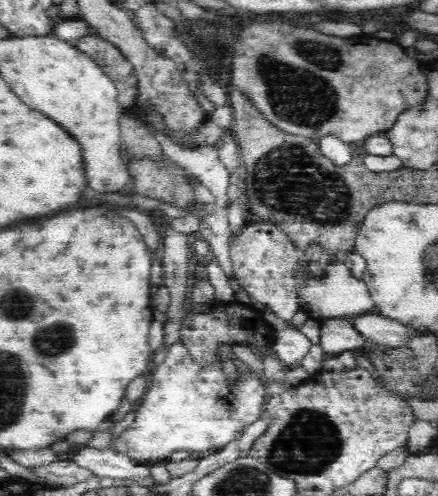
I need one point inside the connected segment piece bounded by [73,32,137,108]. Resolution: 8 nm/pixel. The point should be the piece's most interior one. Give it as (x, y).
(105, 54)

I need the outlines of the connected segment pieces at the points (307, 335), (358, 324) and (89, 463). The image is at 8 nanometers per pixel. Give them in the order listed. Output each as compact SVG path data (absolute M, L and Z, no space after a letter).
M288 327L282 332L278 332L274 340L274 349L278 353L278 358L287 364L296 364L301 356L313 345L314 339L310 331L300 332L292 327Z
M366 312L351 316L353 327L363 335L366 340L373 342L390 343L394 348L402 346L412 332L404 328L400 322L388 320L374 312Z
M76 445L67 457L74 464L83 466L101 477L111 477L120 480L150 476L146 464L128 460L125 456L122 456L113 449Z

